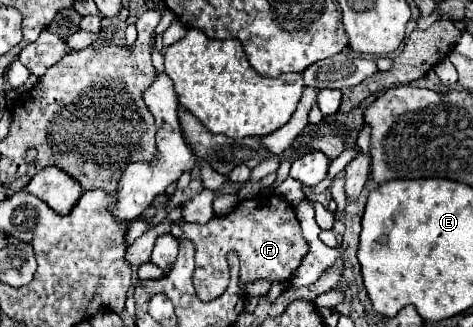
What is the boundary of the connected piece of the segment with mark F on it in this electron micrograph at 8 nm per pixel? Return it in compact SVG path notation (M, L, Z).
M277 195L241 201L227 215L215 215L205 225L183 223L181 229L183 237L189 239L195 247L193 287L203 301L211 301L225 291L229 251L237 251L241 255L241 271L239 271L241 285L257 279L287 281L291 279L291 275L295 273L295 269L301 265L303 257L309 251L309 243L303 239L295 209Z

